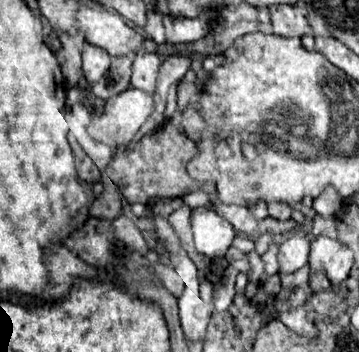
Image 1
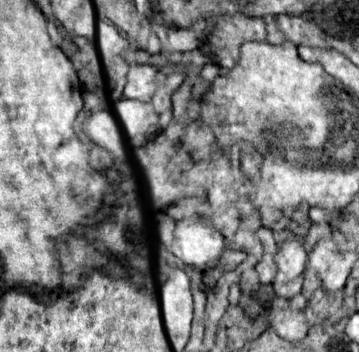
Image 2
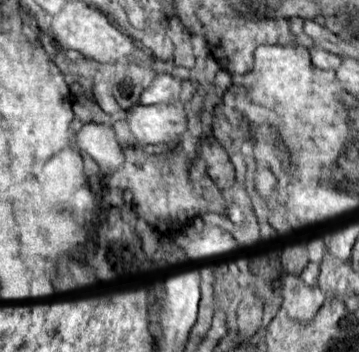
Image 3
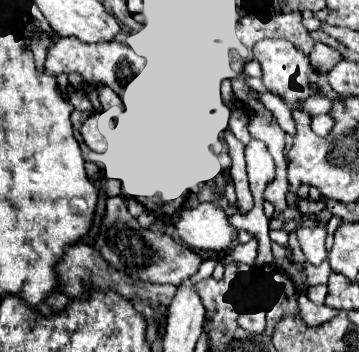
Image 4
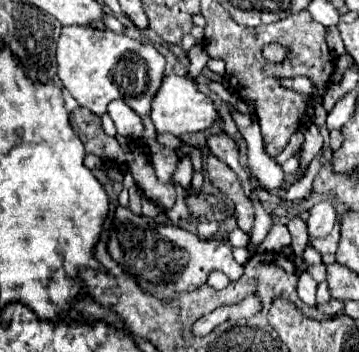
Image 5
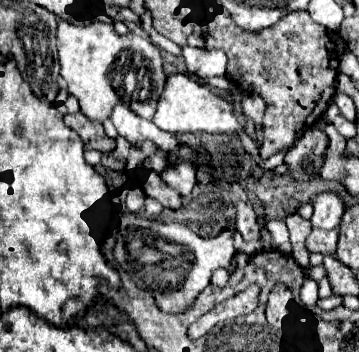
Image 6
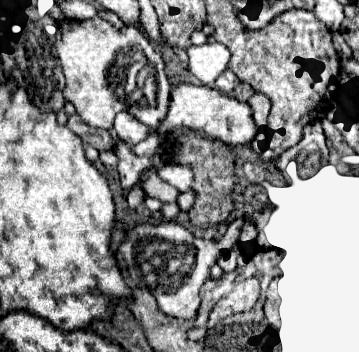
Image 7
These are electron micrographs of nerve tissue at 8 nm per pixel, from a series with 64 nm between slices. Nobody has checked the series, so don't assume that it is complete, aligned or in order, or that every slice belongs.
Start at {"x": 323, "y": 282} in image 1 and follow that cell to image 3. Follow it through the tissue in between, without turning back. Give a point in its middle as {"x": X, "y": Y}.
{"x": 317, "y": 249}

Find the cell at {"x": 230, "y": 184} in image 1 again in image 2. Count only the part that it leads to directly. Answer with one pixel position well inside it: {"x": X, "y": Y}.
{"x": 319, "y": 146}

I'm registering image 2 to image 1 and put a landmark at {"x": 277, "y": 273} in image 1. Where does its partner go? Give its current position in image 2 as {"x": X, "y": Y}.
{"x": 270, "y": 283}

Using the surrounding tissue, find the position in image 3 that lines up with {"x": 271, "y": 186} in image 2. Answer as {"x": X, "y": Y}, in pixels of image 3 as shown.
{"x": 287, "y": 209}

